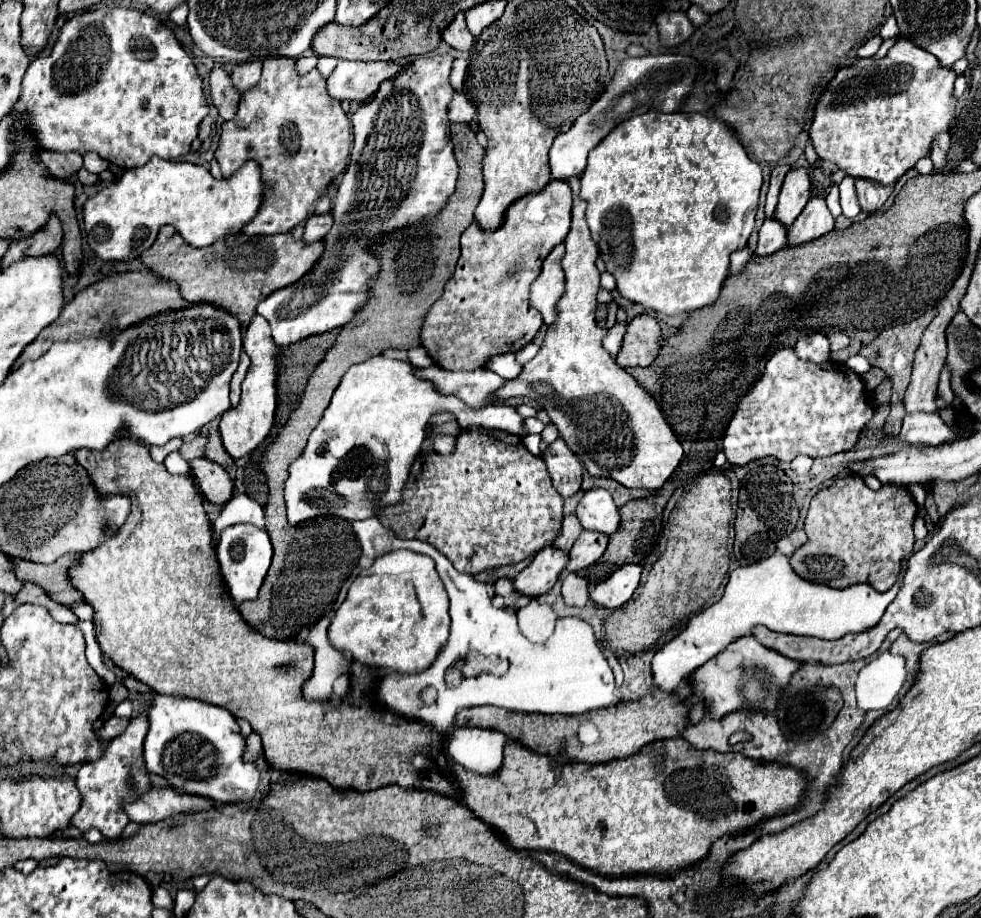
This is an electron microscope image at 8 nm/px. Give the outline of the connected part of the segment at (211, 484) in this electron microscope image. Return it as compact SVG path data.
M199 457L191 461L191 471L193 471L193 477L197 479L201 493L209 503L223 507L233 497L233 481L227 475L227 471L217 463L205 457Z

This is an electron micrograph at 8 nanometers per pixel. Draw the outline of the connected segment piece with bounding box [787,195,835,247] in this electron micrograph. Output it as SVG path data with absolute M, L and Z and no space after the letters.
M815 195L813 199L809 199L809 203L805 205L805 209L801 211L801 215L795 219L795 223L787 229L787 245L801 245L813 239L823 237L827 231L833 231L835 227L835 219L829 213L825 199Z

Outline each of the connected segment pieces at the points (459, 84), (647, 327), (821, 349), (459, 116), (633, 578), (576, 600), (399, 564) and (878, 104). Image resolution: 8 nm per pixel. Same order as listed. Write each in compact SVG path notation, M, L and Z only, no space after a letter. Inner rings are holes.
M457 57L455 63L453 63L453 69L451 69L451 85L455 91L463 91L463 81L465 81L465 75L467 75L467 65L469 61L465 57Z
M639 315L627 325L617 357L619 367L649 367L661 347L661 327L651 315Z
M809 333L805 337L801 337L795 345L795 353L799 359L803 361L813 361L813 363L823 363L829 359L831 347L829 347L829 339L821 333Z
M455 93L447 107L447 115L449 115L449 121L455 121L455 123L471 123L475 117L475 107L469 103L465 93Z
M623 565L609 579L597 583L591 589L591 599L601 607L617 609L633 597L639 585L639 577L641 577L641 565Z
M569 573L563 579L561 593L563 593L563 599L567 605L583 607L589 601L589 583L583 577L579 577L577 573Z
M399 549L375 559L373 567L359 573L353 581L347 599L337 609L331 627L329 639L331 643L349 653L353 661L375 665L377 669L387 671L421 671L427 667L435 657L437 651L445 645L449 637L449 597L445 587L435 571L435 561L429 555L421 555L415 551Z
M897 37L895 45L879 61L855 59L851 67L841 67L837 71L829 83L829 89L817 103L809 137L819 153L819 159L837 163L839 169L845 169L851 177L873 179L883 185L895 183L901 175L915 167L921 157L929 155L933 137L949 129L957 109L957 101L953 99L953 83L955 73L941 67L935 55L923 51L907 37Z

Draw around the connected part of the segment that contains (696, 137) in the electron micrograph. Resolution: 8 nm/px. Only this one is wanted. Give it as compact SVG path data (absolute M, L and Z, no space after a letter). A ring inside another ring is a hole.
M647 111L643 115L635 115L623 123L619 123L595 149L591 149L587 171L581 175L581 199L587 201L587 225L591 231L593 241L599 247L601 259L605 261L607 271L617 279L619 293L639 303L655 313L663 315L681 315L711 305L721 291L721 285L729 271L729 255L735 249L747 245L747 239L755 227L755 215L759 205L759 191L763 185L763 173L759 163L751 161L743 145L731 135L731 129L717 119L709 119L701 113L661 113L661 111Z

